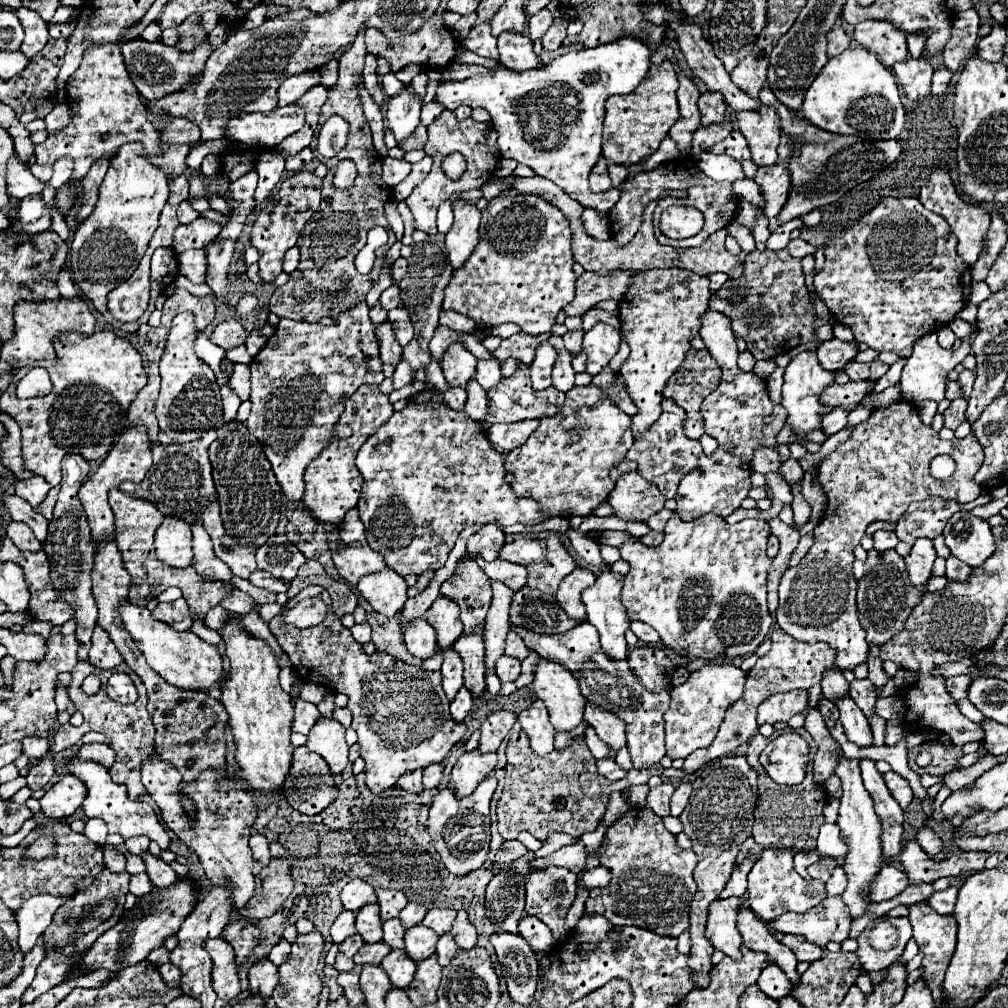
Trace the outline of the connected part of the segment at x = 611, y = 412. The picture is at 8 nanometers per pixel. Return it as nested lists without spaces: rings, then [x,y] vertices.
[[[595,385],[573,387],[565,393],[565,403],[561,411],[557,415],[543,417],[533,435],[521,447],[513,449],[507,455],[507,471],[515,477],[511,487],[517,497],[535,499],[541,505],[541,511],[549,517],[587,517],[607,499],[607,495],[615,487],[609,471],[625,459],[633,441],[635,439],[631,435],[631,417],[619,411],[619,407],[615,407],[615,403],[607,399],[607,395],[603,395]]]

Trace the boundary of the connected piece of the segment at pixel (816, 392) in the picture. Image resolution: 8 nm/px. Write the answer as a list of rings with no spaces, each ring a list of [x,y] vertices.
[[[805,351],[801,355],[797,355],[795,359],[791,359],[791,363],[785,369],[785,383],[783,383],[783,401],[781,405],[787,409],[787,419],[785,425],[791,427],[795,439],[787,445],[791,451],[793,459],[803,459],[807,455],[805,443],[809,441],[809,433],[815,429],[821,429],[821,411],[823,411],[823,403],[821,403],[821,393],[835,383],[835,371],[827,371],[821,367],[821,363],[817,361],[815,351]]]

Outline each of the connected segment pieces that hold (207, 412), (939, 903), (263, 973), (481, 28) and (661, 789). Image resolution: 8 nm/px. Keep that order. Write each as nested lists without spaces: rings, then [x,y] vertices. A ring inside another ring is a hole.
[[[179,313],[173,319],[167,347],[159,361],[161,371],[161,391],[155,407],[155,415],[159,419],[159,443],[183,443],[201,437],[209,429],[217,429],[223,425],[223,403],[219,395],[219,385],[215,381],[215,373],[209,365],[205,365],[193,353],[193,341],[197,337],[193,315]]]
[[[947,887],[947,889],[943,889],[943,891],[935,891],[925,903],[927,903],[933,911],[937,911],[937,913],[941,913],[941,915],[949,915],[949,913],[953,913],[955,899],[957,899],[957,887]]]
[[[263,959],[251,967],[251,971],[249,971],[249,993],[259,995],[263,999],[263,1005],[267,1005],[267,1001],[271,999],[277,983],[279,983],[277,967],[271,965],[269,959]]]
[[[489,19],[471,29],[471,37],[467,37],[469,51],[483,55],[483,57],[495,57],[495,47],[497,47],[497,39],[491,35],[491,21]]]
[[[663,783],[659,787],[653,787],[647,795],[647,807],[653,809],[659,817],[667,817],[669,815],[669,801],[673,795],[675,787],[671,783]]]

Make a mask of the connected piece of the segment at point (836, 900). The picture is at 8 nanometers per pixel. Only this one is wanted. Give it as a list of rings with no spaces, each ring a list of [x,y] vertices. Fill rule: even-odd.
[[[827,897],[805,913],[787,913],[769,923],[775,931],[803,935],[821,949],[829,941],[845,941],[851,929],[851,915],[841,897]]]

